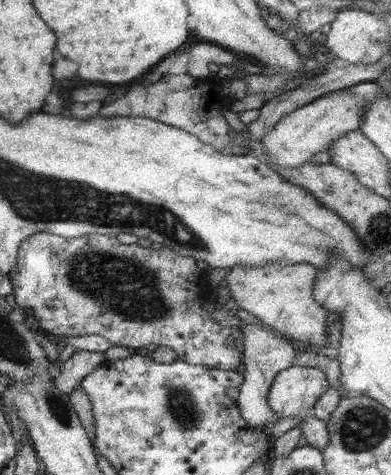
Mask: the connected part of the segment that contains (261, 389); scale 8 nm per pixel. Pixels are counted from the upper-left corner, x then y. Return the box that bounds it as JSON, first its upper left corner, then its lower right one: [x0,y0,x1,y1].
[235,324,294,427]

